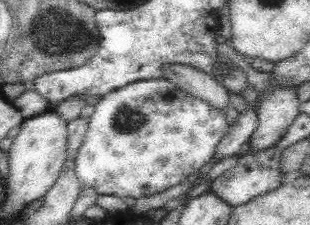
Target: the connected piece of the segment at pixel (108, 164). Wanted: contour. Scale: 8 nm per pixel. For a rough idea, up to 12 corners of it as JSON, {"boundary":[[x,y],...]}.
{"boundary":[[169,80],[101,98],[73,158],[130,201],[177,186],[229,131]]}

